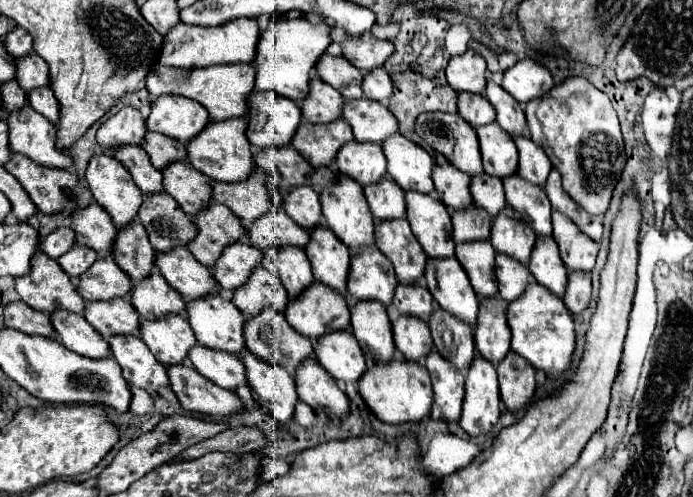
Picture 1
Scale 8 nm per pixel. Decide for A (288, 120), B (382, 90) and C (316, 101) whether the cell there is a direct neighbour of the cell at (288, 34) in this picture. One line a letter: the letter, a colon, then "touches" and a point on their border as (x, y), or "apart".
A: touches (278, 94)
B: apart
C: touches (310, 90)

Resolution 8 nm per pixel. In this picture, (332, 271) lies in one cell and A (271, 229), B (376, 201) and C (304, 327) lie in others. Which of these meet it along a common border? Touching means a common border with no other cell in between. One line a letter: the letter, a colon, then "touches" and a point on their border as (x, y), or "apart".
A: touches (309, 241)
B: apart
C: touches (332, 290)

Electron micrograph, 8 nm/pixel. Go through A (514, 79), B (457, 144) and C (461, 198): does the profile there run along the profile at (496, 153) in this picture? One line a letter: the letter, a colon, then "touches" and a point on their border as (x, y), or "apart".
A: apart
B: touches (479, 151)
C: apart

